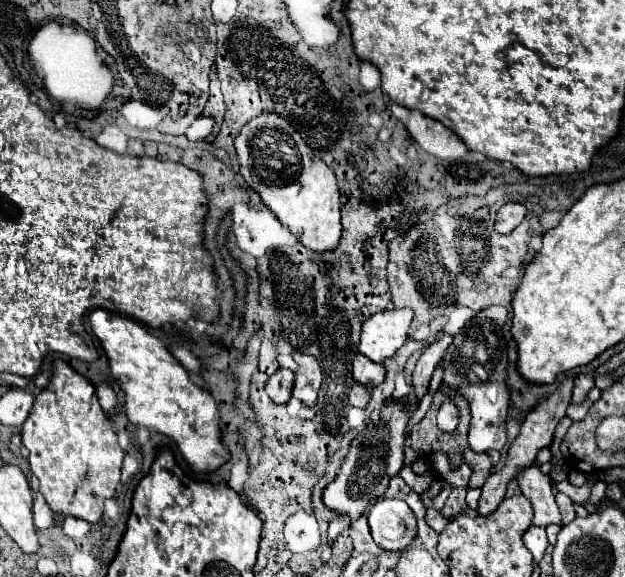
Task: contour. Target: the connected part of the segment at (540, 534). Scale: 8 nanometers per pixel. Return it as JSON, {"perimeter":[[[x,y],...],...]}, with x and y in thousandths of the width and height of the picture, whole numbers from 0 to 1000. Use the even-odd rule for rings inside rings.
{"perimeter":[[[848,913],[838,924],[838,941],[848,951],[848,958],[854,962],[854,972],[864,972],[874,948],[877,948],[877,934],[874,934],[874,917],[870,913]]]}

